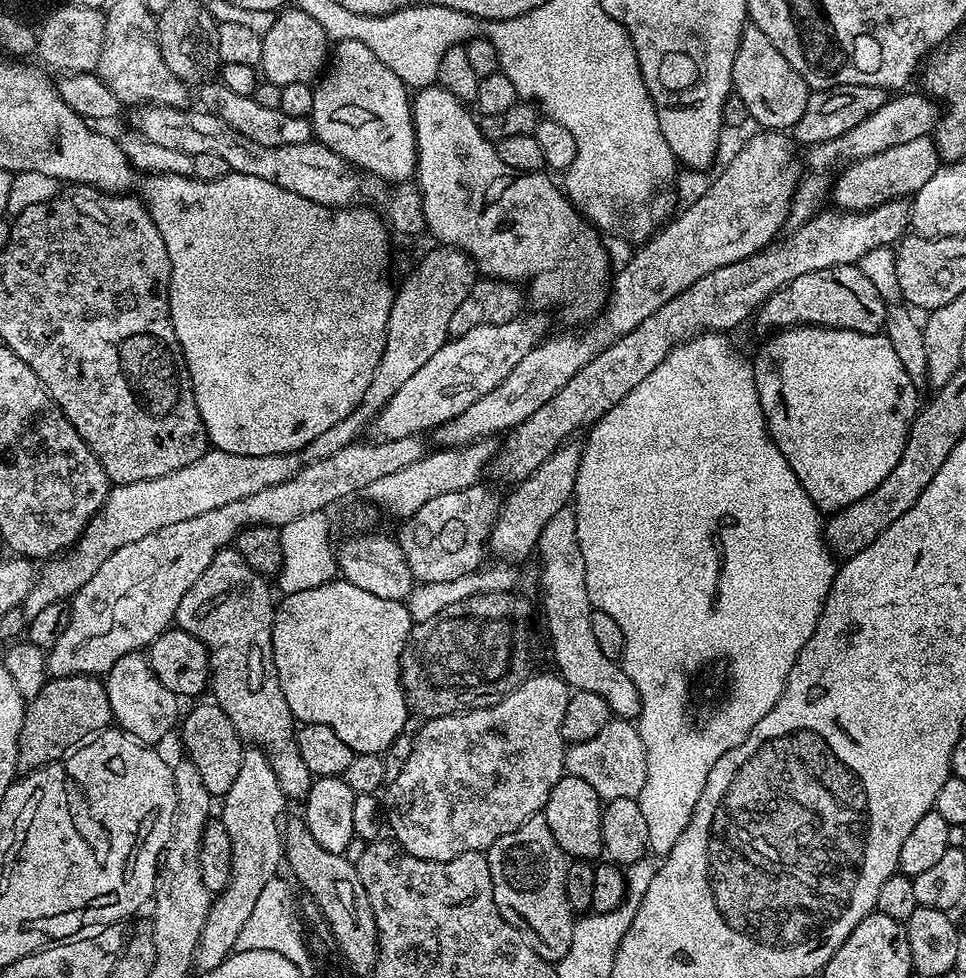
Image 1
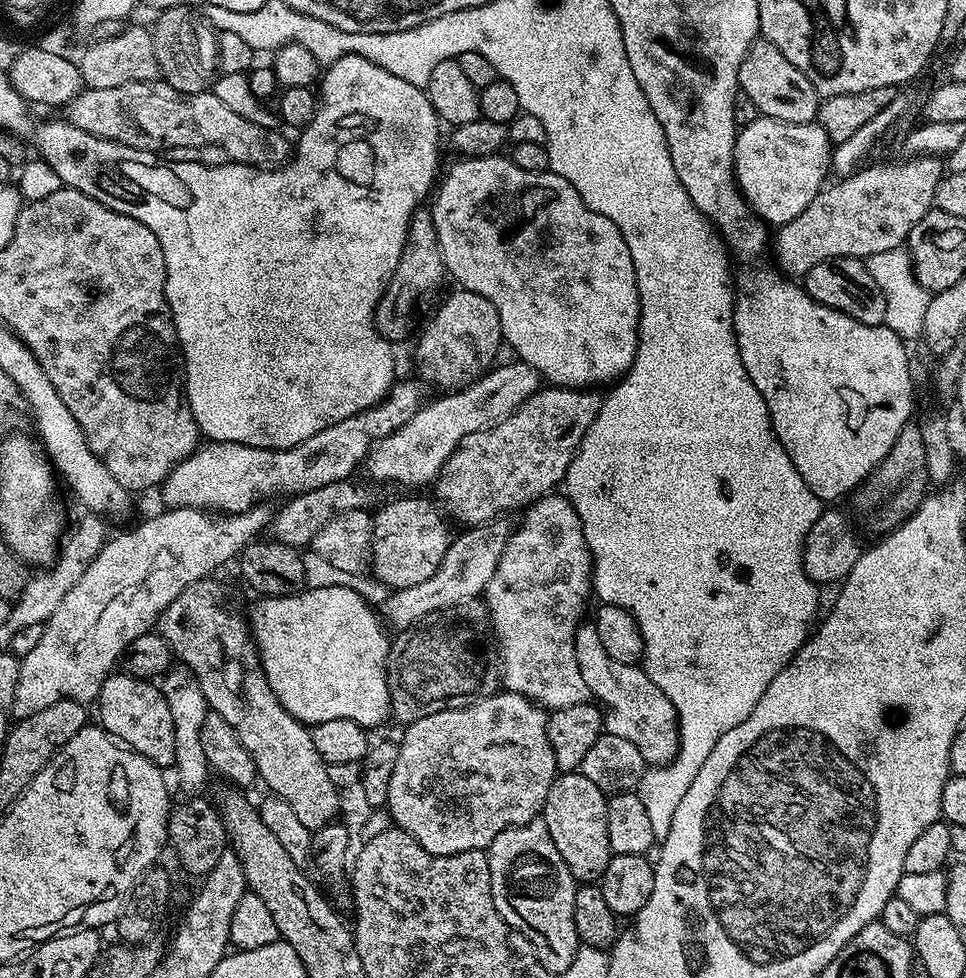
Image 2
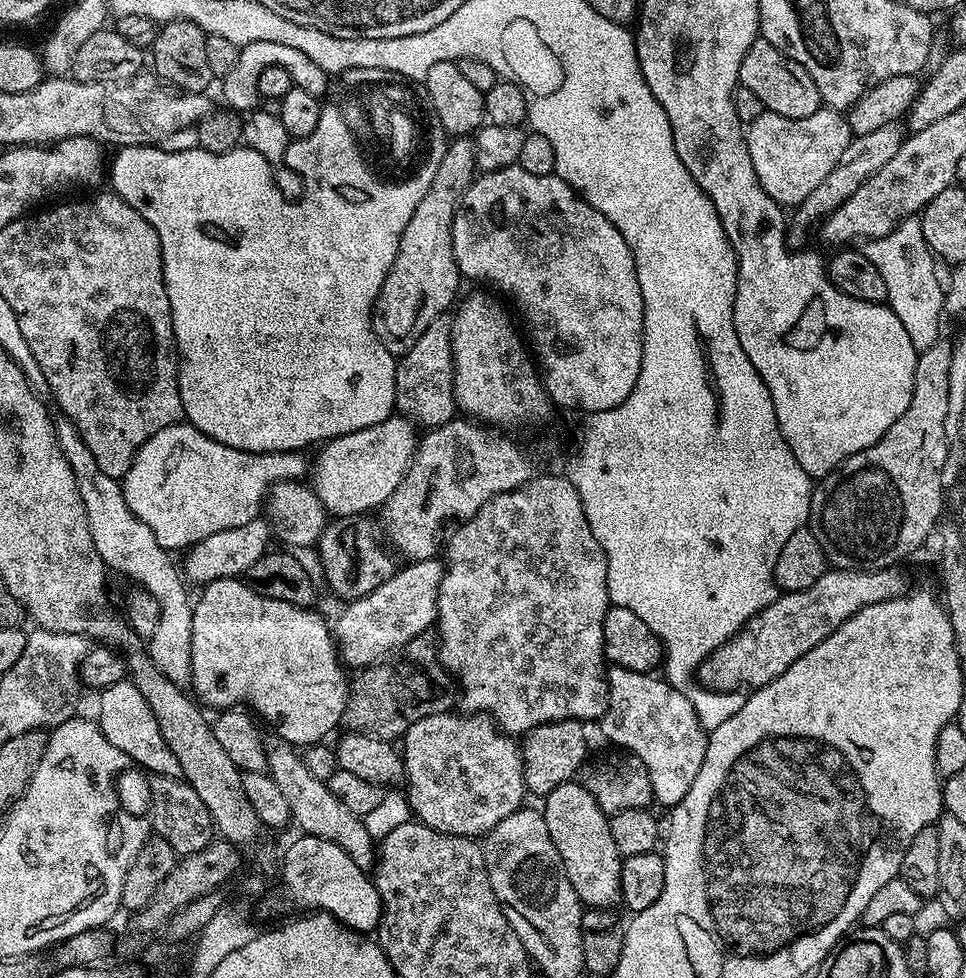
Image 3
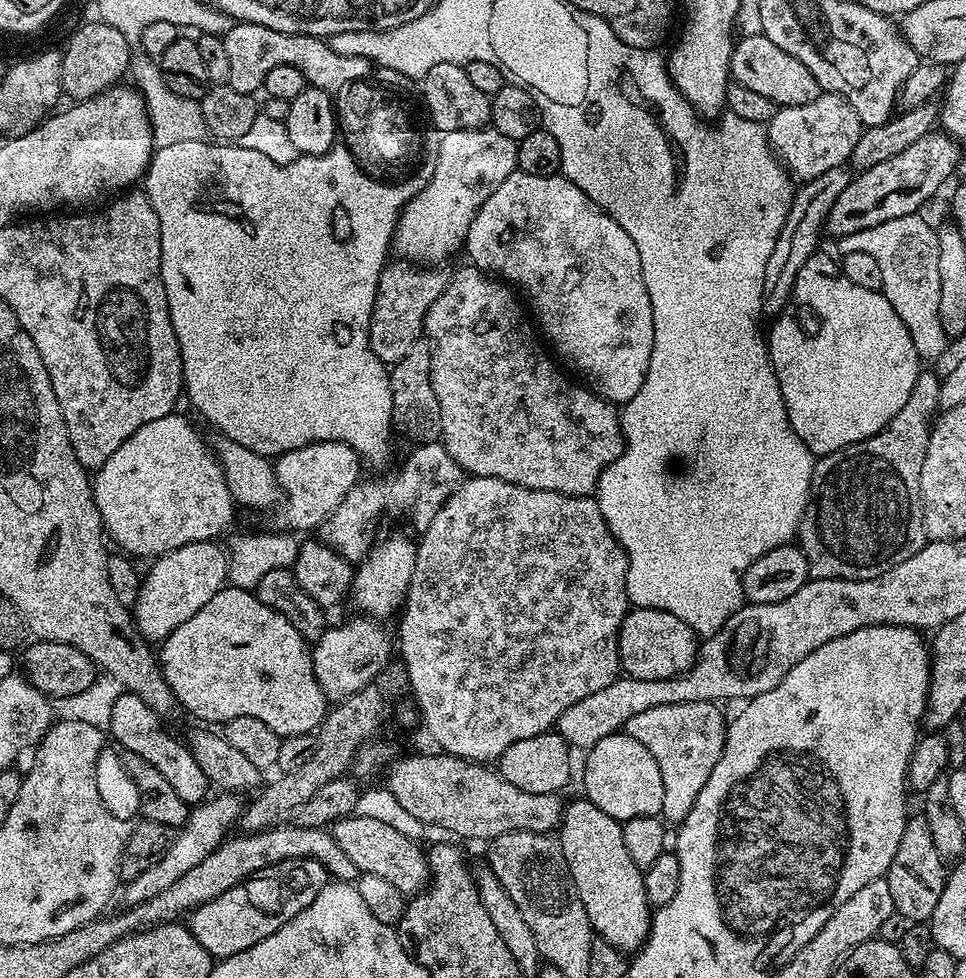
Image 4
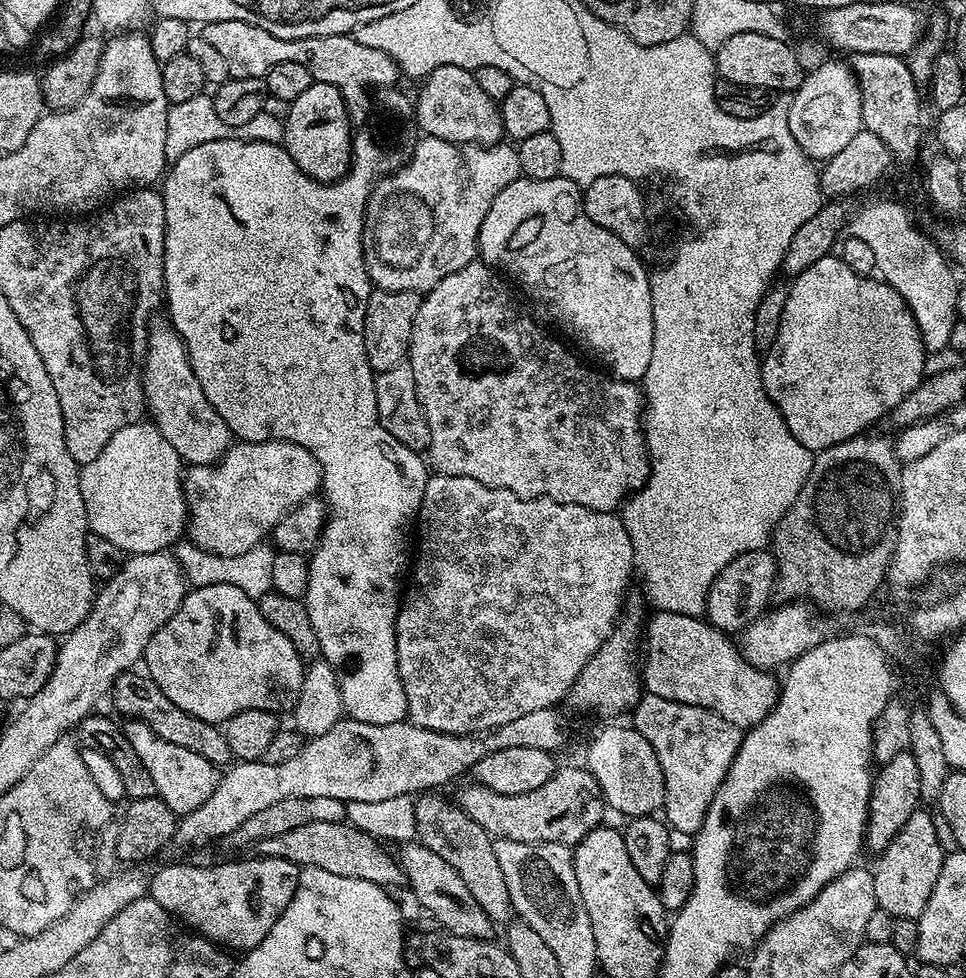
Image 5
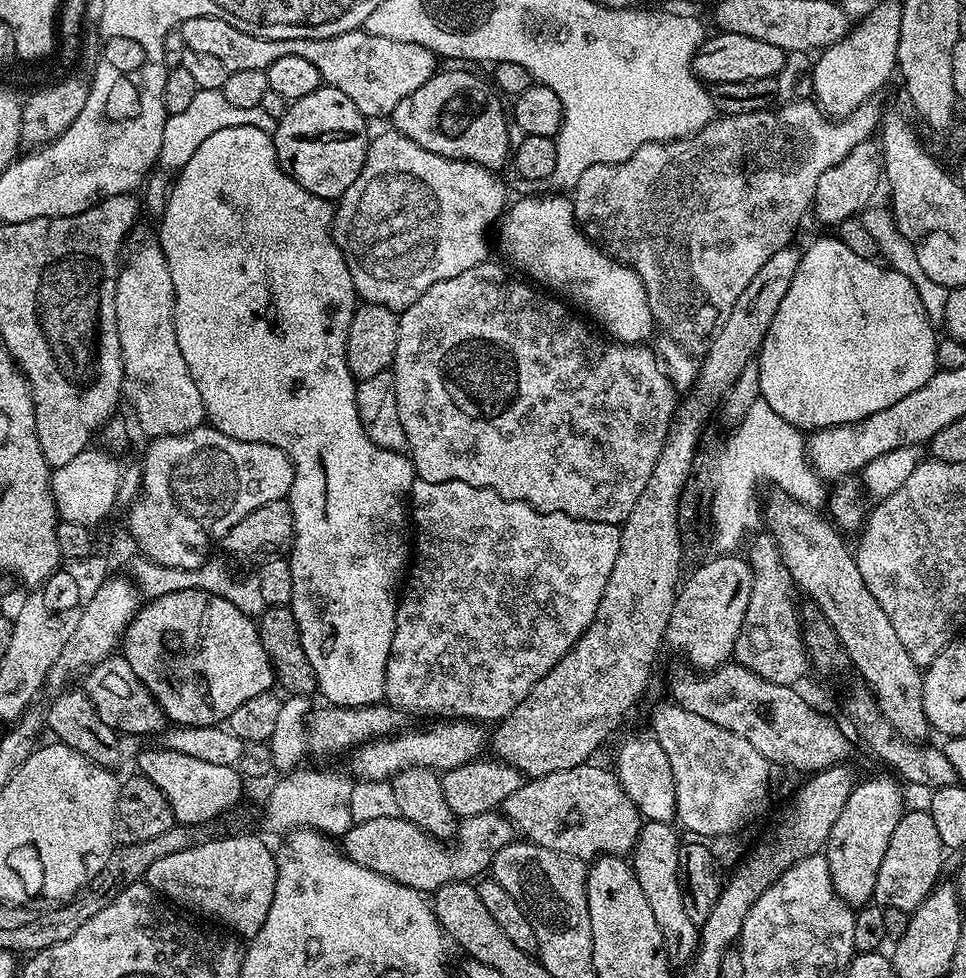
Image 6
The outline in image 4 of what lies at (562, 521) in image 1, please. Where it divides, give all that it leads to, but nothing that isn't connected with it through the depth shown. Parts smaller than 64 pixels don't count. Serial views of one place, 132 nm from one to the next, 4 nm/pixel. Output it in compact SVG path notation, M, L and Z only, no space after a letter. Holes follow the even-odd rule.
M706 700L654 706L654 710L642 710L642 714L634 714L634 718L624 724L626 735L642 742L642 746L654 754L658 770L662 770L662 816L665 821L679 822L690 814L698 798L698 790L706 786L710 770L714 770L714 766L718 766L718 758L722 758L726 716L724 720L723 714L716 708L719 707L715 703Z

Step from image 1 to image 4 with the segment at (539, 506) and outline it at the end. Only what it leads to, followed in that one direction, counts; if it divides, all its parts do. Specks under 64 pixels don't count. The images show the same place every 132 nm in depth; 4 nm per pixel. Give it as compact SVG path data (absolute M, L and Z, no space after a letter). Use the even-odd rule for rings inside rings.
M352 614L345 624L333 623L312 645L312 665L318 686L330 702L339 702L358 694L373 683L388 667L394 656L394 640L388 637L379 619L363 614Z

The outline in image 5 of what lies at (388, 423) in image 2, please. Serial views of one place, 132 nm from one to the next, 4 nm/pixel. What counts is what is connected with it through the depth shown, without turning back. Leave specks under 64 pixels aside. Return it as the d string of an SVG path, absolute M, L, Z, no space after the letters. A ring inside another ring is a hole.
M137 422L122 426L94 462L80 469L82 502L86 506L86 518L91 535L106 538L128 556L154 554L171 549L185 535L188 522L188 504L184 501L182 461L178 450L162 438L156 425L151 422Z

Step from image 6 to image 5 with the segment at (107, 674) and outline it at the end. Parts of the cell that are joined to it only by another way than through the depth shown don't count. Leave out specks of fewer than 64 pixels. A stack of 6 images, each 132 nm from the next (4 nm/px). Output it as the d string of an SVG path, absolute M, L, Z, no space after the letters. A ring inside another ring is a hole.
M129 670L116 679L114 697L116 696L116 708L121 712L121 717L146 722L150 730L158 734L158 738L166 738L166 742L174 742L174 746L186 746L190 754L198 754L211 764L224 766L233 759L230 746L226 746L223 727L202 718L194 718L194 714L186 714L182 706L174 706L174 702L162 694L160 687L147 674L140 673L139 676L138 673L139 671Z

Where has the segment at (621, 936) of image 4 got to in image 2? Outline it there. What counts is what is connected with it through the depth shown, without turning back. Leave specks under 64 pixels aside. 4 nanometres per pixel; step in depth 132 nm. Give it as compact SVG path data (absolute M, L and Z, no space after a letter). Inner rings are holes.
M579 770L560 772L550 786L550 794L546 794L542 813L546 830L550 830L550 838L554 838L558 854L562 854L562 862L566 862L570 874L578 882L599 881L614 854L606 830L607 809L608 796Z

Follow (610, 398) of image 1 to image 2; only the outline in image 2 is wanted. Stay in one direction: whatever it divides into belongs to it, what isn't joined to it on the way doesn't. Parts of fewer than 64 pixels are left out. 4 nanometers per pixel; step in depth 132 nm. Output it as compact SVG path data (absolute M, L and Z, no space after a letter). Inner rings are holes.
M908 156L903 159L897 164L868 164L852 176L821 188L814 202L810 202L798 218L775 229L775 267L789 278L803 278L811 268L818 266L818 262L830 258L867 258L882 254L882 250L901 247L910 230L932 211L942 179L942 164L937 157ZM544 386L541 387L537 392L533 394L528 401L522 405L513 416L507 416L504 420L499 420L493 428L487 428L481 432L475 432L470 434L465 440L459 444L454 450L454 454L450 454L450 458L447 462L440 468L440 475L436 477L434 481L434 489L436 488L435 499L439 501L442 505L443 511L450 514L452 512L451 519L457 520L460 526L475 526L478 524L487 524L489 522L495 521L503 512L508 512L511 508L523 509L529 504L533 504L535 500L540 499L542 496L547 496L553 491L552 488L563 481L565 474L568 472L568 467L570 462L574 458L574 454L578 450L578 446L582 442L582 438L586 434L586 430L590 430L590 426L594 422L594 418L598 414L600 409L600 402L602 399L601 393L596 393L596 390L585 390L582 388L558 388L555 386Z

